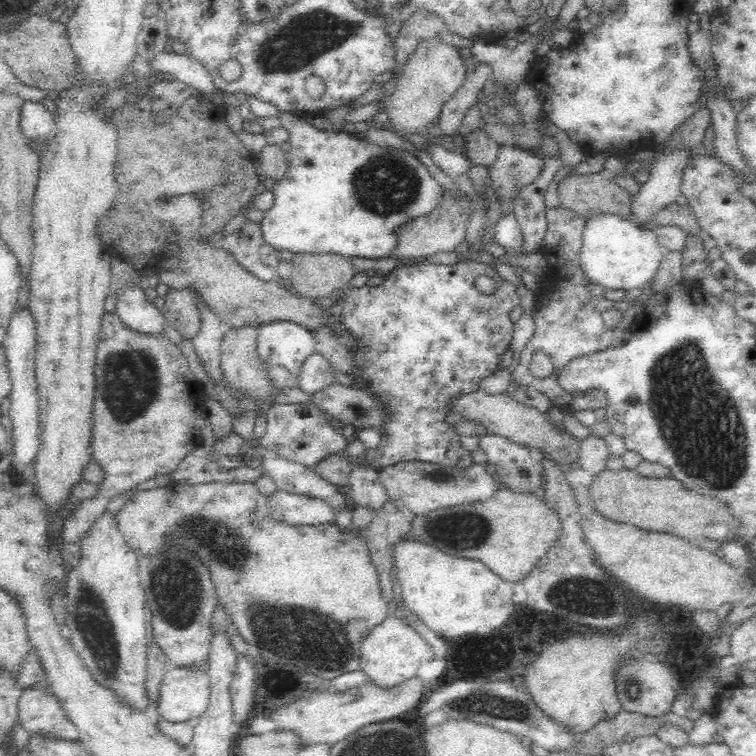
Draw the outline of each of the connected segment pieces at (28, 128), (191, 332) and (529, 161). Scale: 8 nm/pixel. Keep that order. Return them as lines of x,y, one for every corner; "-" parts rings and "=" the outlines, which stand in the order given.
26,100
18,112
18,127
25,138
46,138
54,131
55,119
44,104
=
169,289
164,297
163,318
174,325
180,337
193,340
201,328
200,311
194,295
188,290
=
502,146
498,158
489,166
489,175
493,180
493,188
500,189
504,196
511,194
512,178
517,178
521,183
532,182
538,176
542,168
543,158
536,156
527,149

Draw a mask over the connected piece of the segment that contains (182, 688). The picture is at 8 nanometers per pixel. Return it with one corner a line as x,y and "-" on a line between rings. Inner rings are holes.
169,667
158,688
158,721
176,724
196,720
207,710
209,695
207,670

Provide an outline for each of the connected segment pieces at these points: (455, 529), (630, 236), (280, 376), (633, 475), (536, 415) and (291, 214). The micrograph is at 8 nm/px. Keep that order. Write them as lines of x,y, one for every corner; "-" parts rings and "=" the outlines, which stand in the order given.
497,488
488,498
416,514
408,535
424,544
438,547
446,554
486,562
494,574
506,580
524,578
538,558
548,550
560,532
560,520
546,506
542,495
=
600,212
585,221
580,244
579,268
585,278
605,288
623,291
641,288
657,273
665,251
651,230
639,227
633,220
616,213
=
276,320
266,323
260,327
260,336
258,336
258,352
263,360
264,369
268,379
276,380
274,382
273,392
280,392
284,388
294,387
296,372
306,356
314,352
316,345
314,332
297,322
291,320
=
606,467
598,473
594,475
594,479
588,487
589,497
595,510
616,522
625,522
648,531
668,533
703,549
714,548
718,543
729,540
730,532
738,526
738,521
728,513
728,509
726,505
722,504
722,501
686,490
684,483
678,482
673,477
650,478
640,474
637,469
624,467
620,470
610,470
=
476,391
459,398
454,410
461,411
466,418
475,419
484,424
492,435
505,436
516,444
527,446
539,457
547,457
561,467
576,462
580,458
581,442
562,430
561,423
554,423
552,418
539,408
522,404
507,392
488,394
=
279,111
277,117
280,119
281,126
286,127
290,131
289,141
291,142
291,146
286,151
286,172
282,174
282,178
274,180
273,188
274,193
276,193
276,204
274,204
272,210
265,212
264,220
261,222
266,241
272,244
277,250
285,252
293,251
294,253
330,252
344,257
367,258
367,261
369,259
390,258
396,254
395,250
399,245
402,228
415,219
430,213
430,210
433,210
434,206
439,202
442,194
440,184
432,177
428,168
413,153
408,152
408,150
404,150
402,147
393,148
392,146
374,144
374,142
364,140
364,138
356,135
356,132
333,132
312,129
306,121
300,119
295,113

